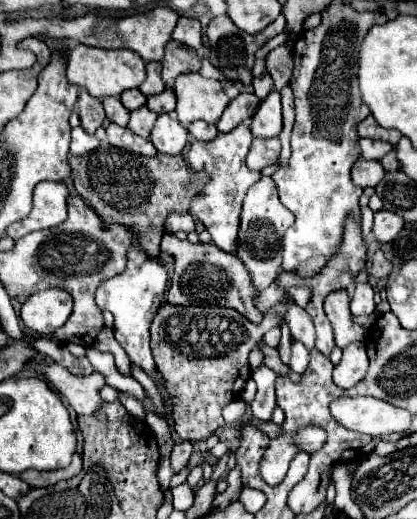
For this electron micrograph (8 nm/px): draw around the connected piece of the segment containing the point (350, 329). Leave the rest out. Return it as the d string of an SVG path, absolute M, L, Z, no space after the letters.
M345 289L333 291L325 299L325 313L333 325L335 333L335 345L347 347L353 341L365 341L369 329L363 329L363 325L353 323L353 315L349 311L349 293Z

